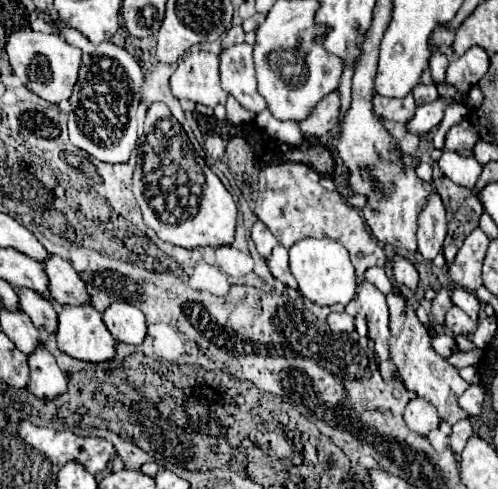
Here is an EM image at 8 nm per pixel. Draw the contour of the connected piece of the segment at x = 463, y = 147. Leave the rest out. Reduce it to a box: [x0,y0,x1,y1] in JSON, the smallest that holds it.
[446,119,478,153]

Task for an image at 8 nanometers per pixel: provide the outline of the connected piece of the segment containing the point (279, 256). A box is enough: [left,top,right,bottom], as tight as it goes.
[268,245,296,287]

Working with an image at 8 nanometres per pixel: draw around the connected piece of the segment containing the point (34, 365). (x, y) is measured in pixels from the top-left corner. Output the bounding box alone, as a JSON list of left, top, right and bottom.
[28,343,68,399]

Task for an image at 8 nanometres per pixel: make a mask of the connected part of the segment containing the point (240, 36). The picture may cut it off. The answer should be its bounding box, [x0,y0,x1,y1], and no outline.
[222,27,244,49]

